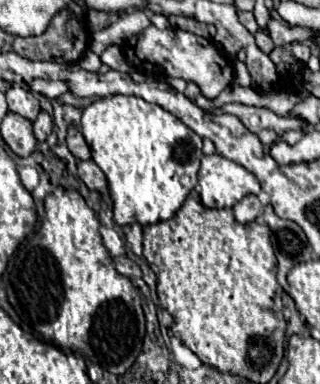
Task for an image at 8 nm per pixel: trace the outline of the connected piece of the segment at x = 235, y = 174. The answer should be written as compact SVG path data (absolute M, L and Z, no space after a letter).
M218 154L200 160L198 186L206 208L230 208L246 194L260 192L260 184L252 172Z

